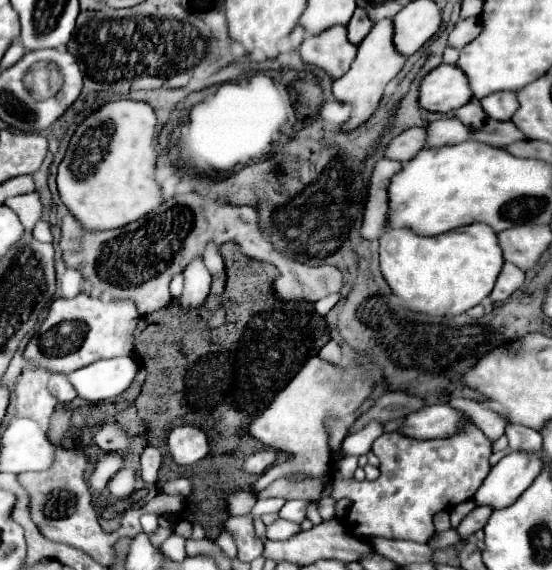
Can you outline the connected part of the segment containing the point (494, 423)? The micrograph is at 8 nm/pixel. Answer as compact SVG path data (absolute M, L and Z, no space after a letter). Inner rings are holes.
M452 399L450 405L466 415L472 417L472 421L486 433L488 439L496 441L498 437L502 437L504 429L506 429L506 419L502 419L500 415L496 415L494 411L490 411L488 407L484 407L482 403L470 401L470 399Z

